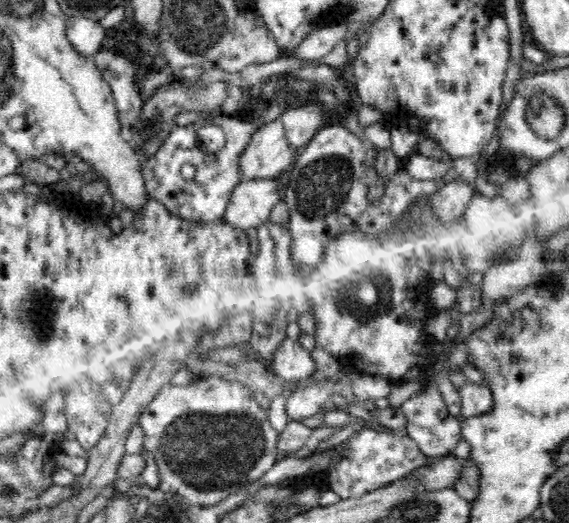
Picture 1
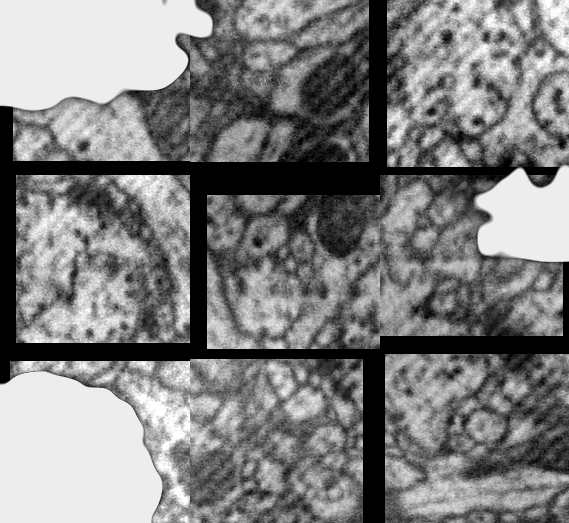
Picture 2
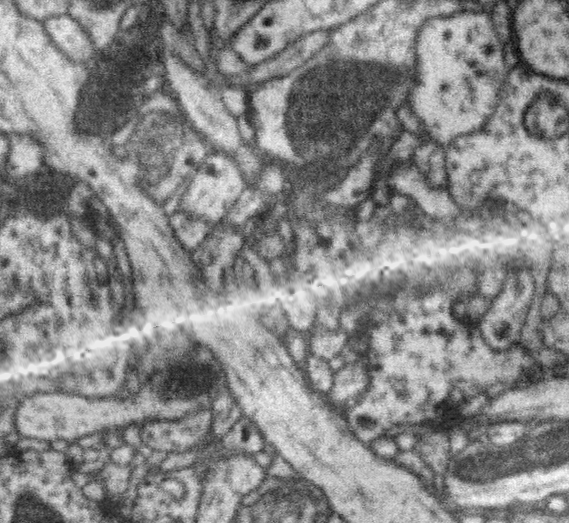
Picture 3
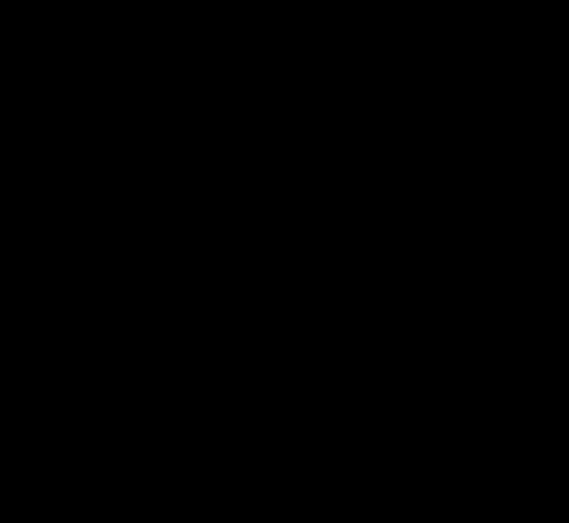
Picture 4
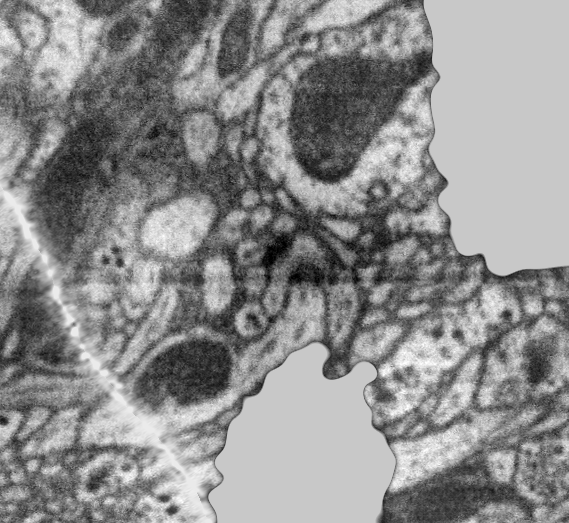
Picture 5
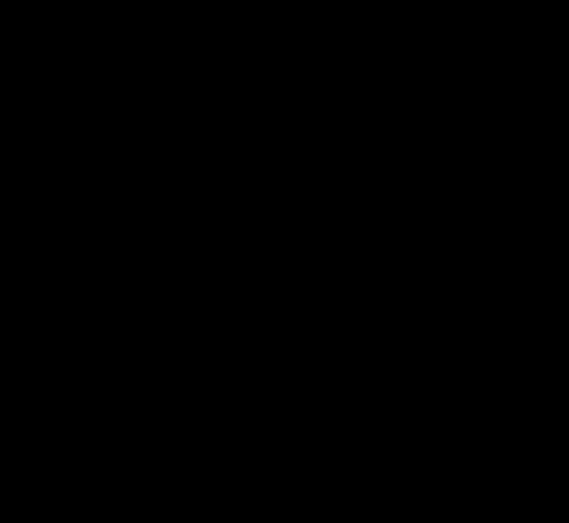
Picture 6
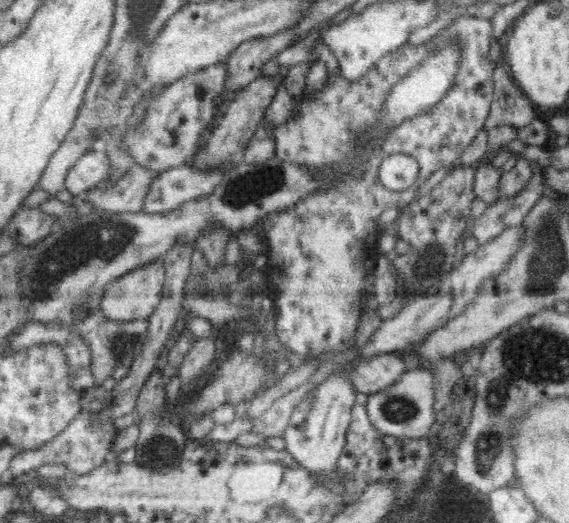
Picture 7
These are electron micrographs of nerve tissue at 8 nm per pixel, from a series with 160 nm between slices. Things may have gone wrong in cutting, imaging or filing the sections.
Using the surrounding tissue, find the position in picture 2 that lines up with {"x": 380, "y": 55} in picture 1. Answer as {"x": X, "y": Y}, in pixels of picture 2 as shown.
{"x": 397, "y": 44}

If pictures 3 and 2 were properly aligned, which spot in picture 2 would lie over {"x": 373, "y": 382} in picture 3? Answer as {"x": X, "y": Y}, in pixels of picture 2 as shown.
{"x": 347, "y": 395}

